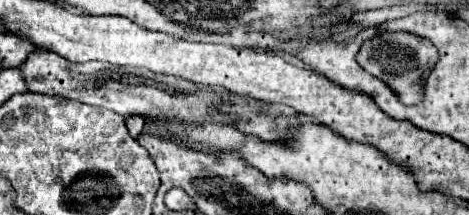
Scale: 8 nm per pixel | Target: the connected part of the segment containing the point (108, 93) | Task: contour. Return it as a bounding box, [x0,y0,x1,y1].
[19,50,223,118]

